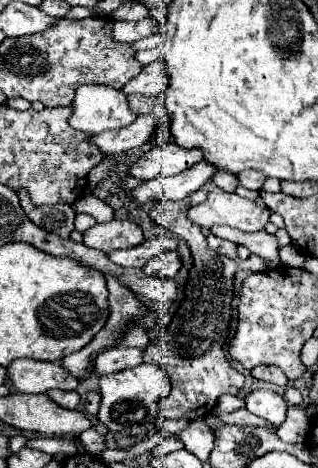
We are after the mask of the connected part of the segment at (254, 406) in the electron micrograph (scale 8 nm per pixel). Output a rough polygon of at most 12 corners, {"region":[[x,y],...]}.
{"region":[[253,390],[245,408],[275,428],[285,422],[287,404],[271,390]]}

